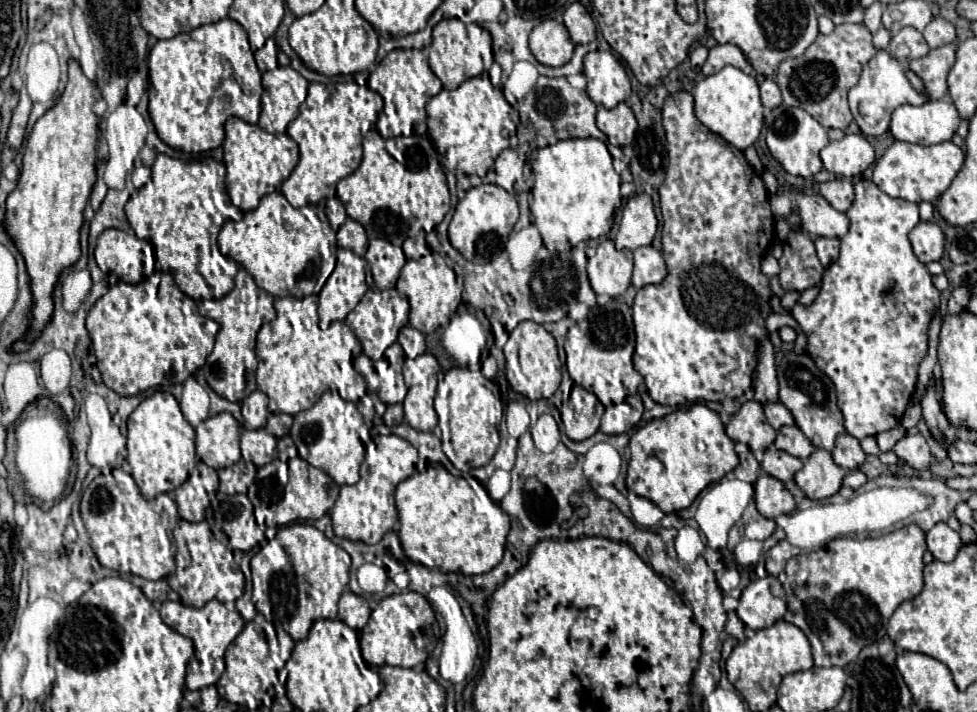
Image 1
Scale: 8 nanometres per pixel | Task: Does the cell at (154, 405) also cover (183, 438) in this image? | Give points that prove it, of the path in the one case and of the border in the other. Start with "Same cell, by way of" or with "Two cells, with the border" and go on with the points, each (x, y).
Same cell, by way of (158, 429)

